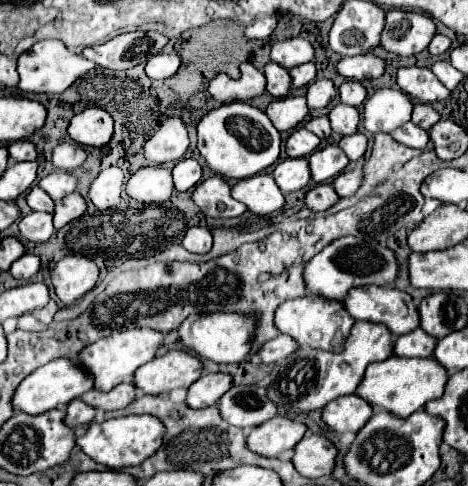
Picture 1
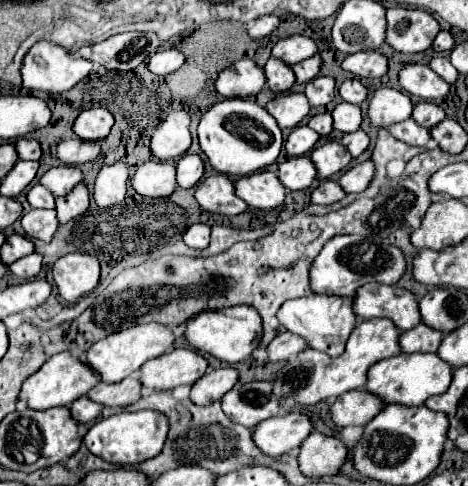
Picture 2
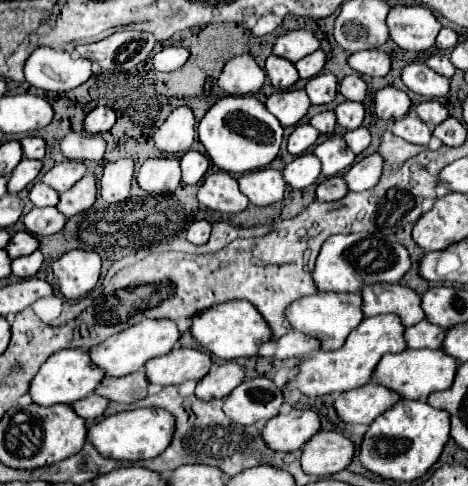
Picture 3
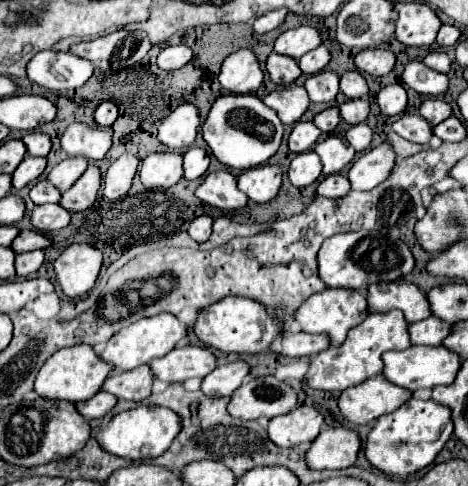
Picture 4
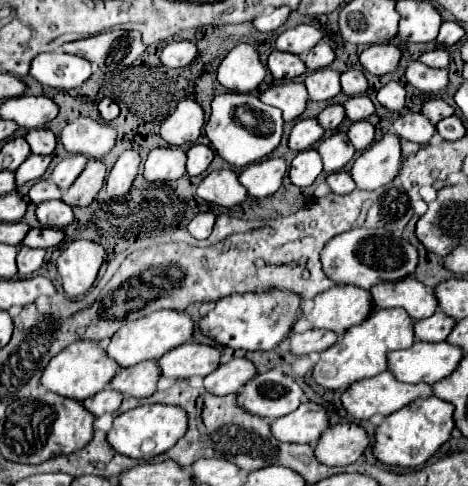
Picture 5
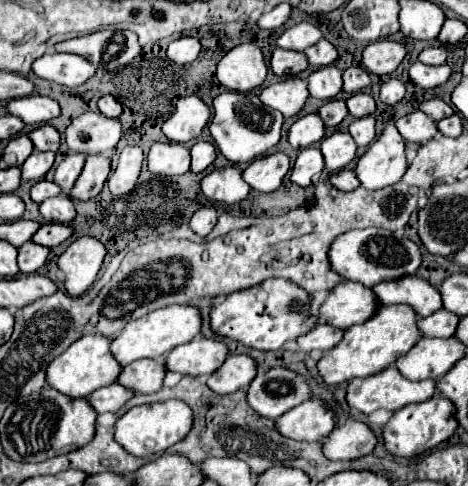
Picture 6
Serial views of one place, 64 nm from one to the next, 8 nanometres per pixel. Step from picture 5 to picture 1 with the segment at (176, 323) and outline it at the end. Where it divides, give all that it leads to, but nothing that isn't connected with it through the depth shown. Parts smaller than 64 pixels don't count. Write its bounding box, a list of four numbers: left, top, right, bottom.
[78,328,164,392]

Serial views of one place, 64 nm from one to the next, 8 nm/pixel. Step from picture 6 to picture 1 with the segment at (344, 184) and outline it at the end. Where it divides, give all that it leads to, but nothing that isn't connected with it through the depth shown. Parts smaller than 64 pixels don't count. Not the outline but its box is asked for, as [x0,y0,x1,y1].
[306,184,338,212]

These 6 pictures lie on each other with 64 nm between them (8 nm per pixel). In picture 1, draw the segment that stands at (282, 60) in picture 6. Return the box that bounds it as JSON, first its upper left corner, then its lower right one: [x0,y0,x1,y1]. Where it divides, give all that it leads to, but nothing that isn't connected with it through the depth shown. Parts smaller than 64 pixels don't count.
[264,62,292,98]

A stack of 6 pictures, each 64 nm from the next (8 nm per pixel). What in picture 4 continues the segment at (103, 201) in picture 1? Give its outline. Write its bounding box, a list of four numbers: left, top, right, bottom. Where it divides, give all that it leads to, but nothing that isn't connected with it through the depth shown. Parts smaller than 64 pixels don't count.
[102,154,138,200]

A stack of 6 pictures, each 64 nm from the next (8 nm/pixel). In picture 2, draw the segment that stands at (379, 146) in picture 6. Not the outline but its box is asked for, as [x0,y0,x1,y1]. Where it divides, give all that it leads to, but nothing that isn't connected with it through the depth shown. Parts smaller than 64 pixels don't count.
[338,160,372,194]

